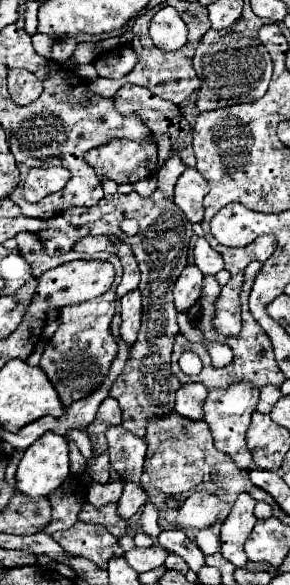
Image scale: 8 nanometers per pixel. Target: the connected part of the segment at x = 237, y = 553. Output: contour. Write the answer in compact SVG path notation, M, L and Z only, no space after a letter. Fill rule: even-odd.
M242 493L238 501L232 507L232 513L224 521L220 529L220 541L222 541L222 555L234 563L236 567L246 565L248 557L244 553L244 541L252 533L252 527L256 523L254 515L256 499L252 499L248 493Z

